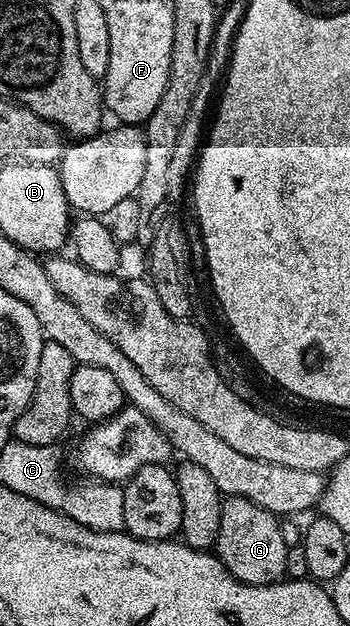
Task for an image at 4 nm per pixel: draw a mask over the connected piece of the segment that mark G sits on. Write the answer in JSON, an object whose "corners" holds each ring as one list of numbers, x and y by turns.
{"corners":[[227,497,222,503,216,541,216,557,236,580,253,586,269,586,286,578,288,541,278,527,279,515,247,498]]}

